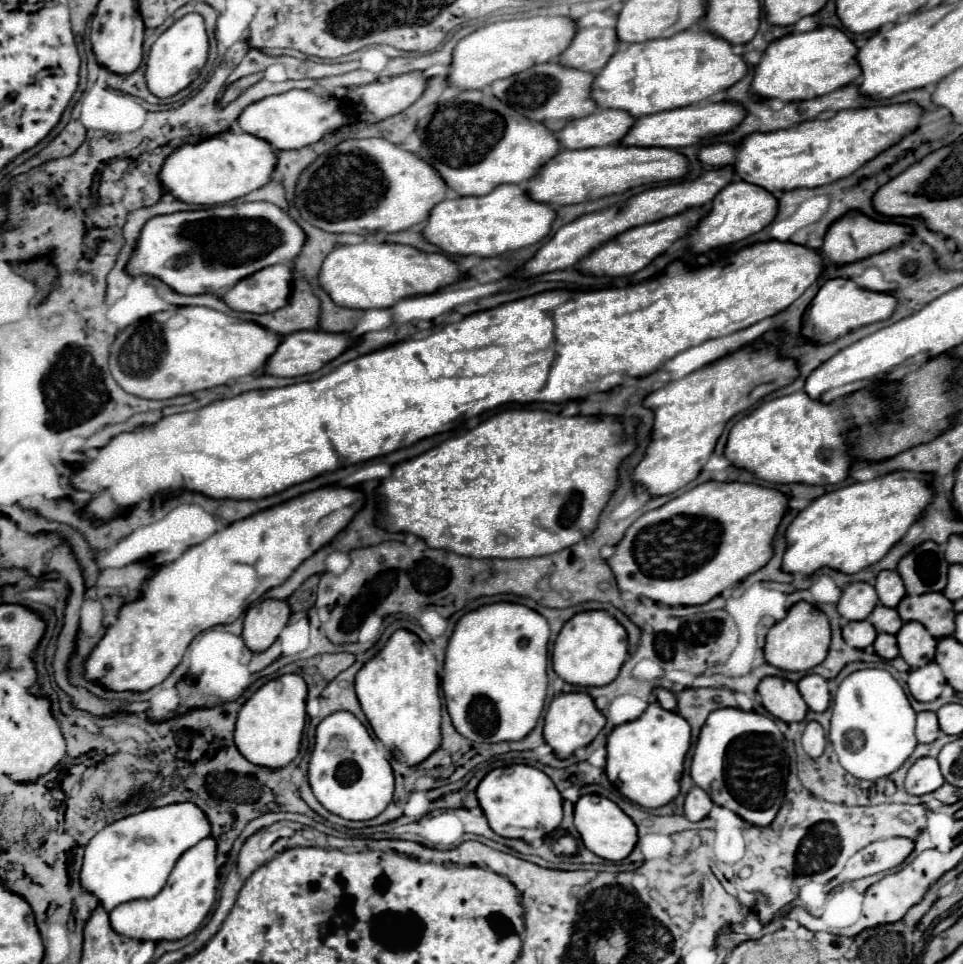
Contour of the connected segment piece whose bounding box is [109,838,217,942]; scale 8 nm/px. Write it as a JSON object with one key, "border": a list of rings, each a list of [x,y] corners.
{"border":[[[205,838],[193,848],[189,848],[175,864],[173,872],[165,888],[149,900],[133,900],[117,906],[109,918],[111,926],[117,934],[133,938],[133,940],[179,940],[187,934],[195,932],[199,924],[205,920],[209,910],[215,904],[217,892],[217,866],[215,866],[215,842],[213,838]]]}

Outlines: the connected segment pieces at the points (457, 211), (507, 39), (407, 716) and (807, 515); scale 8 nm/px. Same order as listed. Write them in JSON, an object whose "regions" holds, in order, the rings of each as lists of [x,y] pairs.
{"regions":[[[[501,184],[493,192],[477,198],[445,198],[429,212],[427,224],[421,230],[423,238],[453,256],[491,258],[507,250],[519,250],[537,244],[549,234],[555,220],[551,206],[529,202],[525,190],[517,184]]],[[[535,16],[487,24],[455,44],[447,82],[459,90],[483,90],[495,80],[509,78],[541,62],[551,62],[569,46],[575,32],[575,22],[565,16]]],[[[397,630],[385,648],[355,678],[361,708],[383,746],[405,766],[417,766],[441,746],[441,696],[437,662],[431,650],[407,630]]],[[[899,470],[819,496],[787,526],[787,550],[783,554],[781,570],[803,576],[811,576],[821,568],[855,574],[879,562],[901,540],[911,524],[919,520],[923,508],[933,500],[929,484],[929,474]]]]}

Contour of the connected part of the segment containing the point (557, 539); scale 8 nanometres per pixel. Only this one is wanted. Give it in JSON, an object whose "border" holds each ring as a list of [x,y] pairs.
{"border":[[[509,410],[509,412],[499,412],[493,418],[481,422],[473,430],[465,432],[463,436],[449,438],[443,444],[411,458],[405,460],[403,464],[395,464],[393,472],[389,478],[385,478],[377,494],[383,496],[385,500],[385,530],[387,532],[409,532],[415,534],[417,538],[425,540],[427,546],[433,548],[443,548],[461,556],[471,556],[471,558],[531,558],[531,556],[545,556],[559,552],[567,546],[577,544],[579,540],[587,538],[595,528],[597,528],[597,518],[601,510],[605,508],[611,492],[615,490],[615,474],[617,466],[621,460],[633,452],[635,442],[631,440],[629,434],[633,434],[637,426],[637,420],[633,418],[613,418],[613,416],[559,416],[551,414],[545,410]]]}

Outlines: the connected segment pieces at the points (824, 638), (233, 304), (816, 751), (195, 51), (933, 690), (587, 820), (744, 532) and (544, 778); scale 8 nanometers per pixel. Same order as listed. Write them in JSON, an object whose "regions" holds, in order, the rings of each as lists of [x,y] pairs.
{"regions":[[[[797,602],[787,612],[787,616],[769,630],[765,642],[765,660],[771,666],[777,666],[779,670],[805,672],[825,660],[829,652],[829,640],[831,640],[831,630],[827,616],[809,602]]],[[[277,264],[251,274],[237,282],[237,286],[229,288],[221,300],[235,312],[251,312],[251,314],[267,314],[279,310],[289,302],[293,282],[291,264]]],[[[809,722],[805,732],[803,732],[803,750],[811,756],[811,758],[819,758],[825,750],[825,732],[821,728],[819,722]]],[[[199,14],[183,16],[171,28],[167,28],[151,46],[147,58],[147,70],[145,70],[145,80],[149,90],[157,98],[169,98],[181,92],[199,76],[201,68],[207,62],[207,54],[209,54],[209,40],[207,40],[203,18]]],[[[929,662],[929,664],[909,672],[907,686],[909,686],[909,692],[913,694],[915,700],[933,702],[943,692],[945,676],[941,674],[941,668],[935,662]]],[[[587,794],[581,796],[579,802],[575,804],[575,828],[581,834],[583,844],[597,856],[611,860],[611,862],[619,862],[625,860],[635,844],[637,844],[637,826],[635,822],[611,800],[597,796],[597,794]]],[[[705,482],[637,518],[615,546],[615,554],[607,564],[615,574],[621,594],[631,592],[637,598],[663,602],[667,606],[705,604],[769,562],[773,556],[771,542],[785,512],[787,496],[773,488],[739,482]]],[[[525,764],[491,770],[477,788],[477,800],[491,830],[503,838],[533,842],[559,828],[563,820],[563,798],[551,778],[545,772]]]]}

